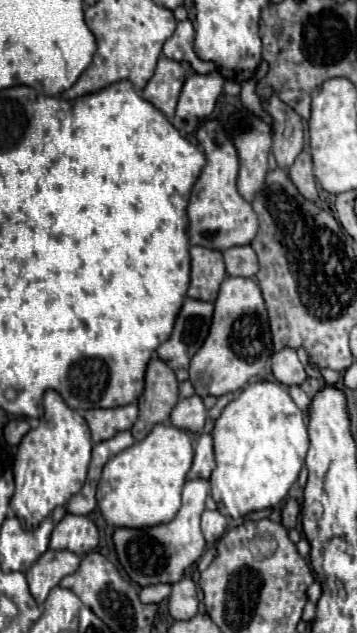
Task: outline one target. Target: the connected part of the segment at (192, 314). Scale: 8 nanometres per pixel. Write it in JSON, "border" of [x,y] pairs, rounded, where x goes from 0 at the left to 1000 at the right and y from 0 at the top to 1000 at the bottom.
{"border":[[[521,469],[493,501],[482,529],[437,551],[437,561],[493,589],[499,602],[527,599],[527,573],[583,529],[594,485],[594,479]]]}

